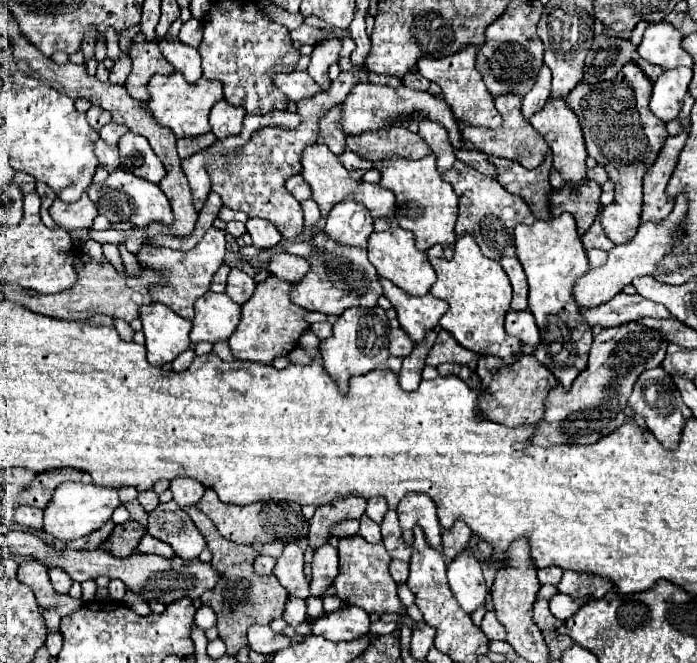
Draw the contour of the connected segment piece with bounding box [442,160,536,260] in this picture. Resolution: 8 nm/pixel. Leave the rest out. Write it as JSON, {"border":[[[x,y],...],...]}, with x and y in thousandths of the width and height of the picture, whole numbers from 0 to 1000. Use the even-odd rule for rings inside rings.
{"border":[[[654,241],[651,250],[634,262],[634,268],[648,278],[651,290],[660,299],[660,326],[654,335],[654,356],[666,356],[666,353],[680,356],[683,368],[692,374],[692,383],[703,392],[720,392],[723,386],[737,386],[740,338],[766,338],[769,332],[758,308],[746,296],[726,290],[709,268],[689,262],[686,256],[669,250],[660,241]]]}

